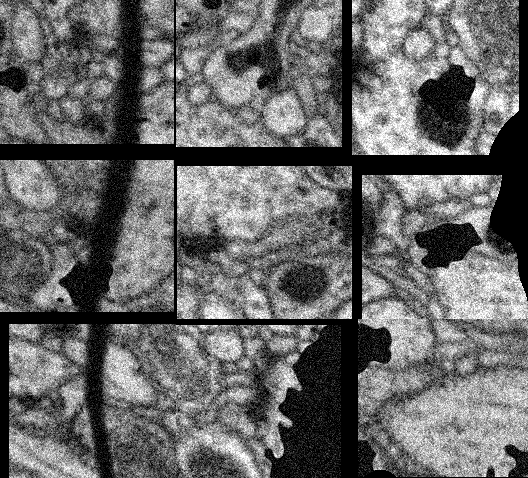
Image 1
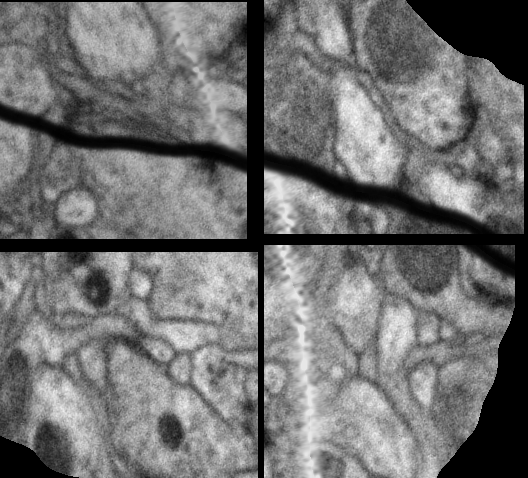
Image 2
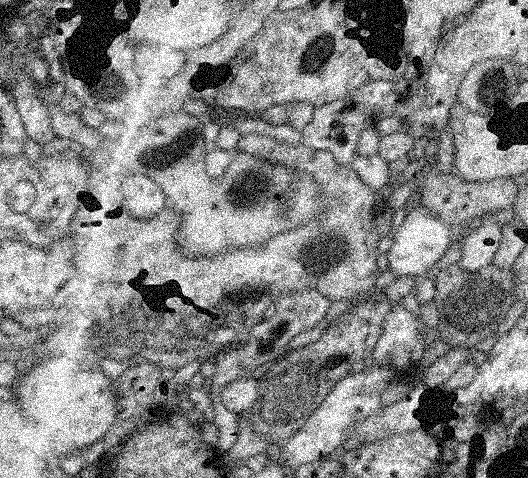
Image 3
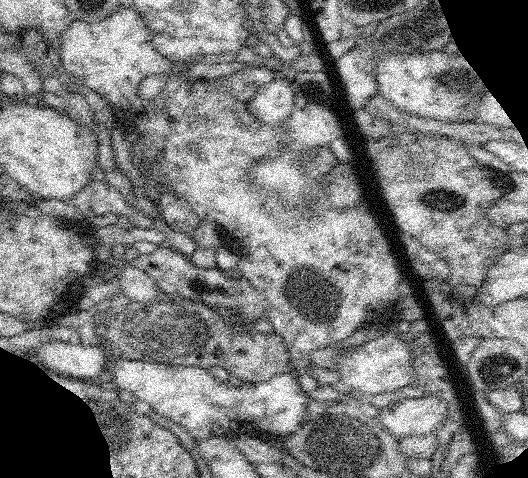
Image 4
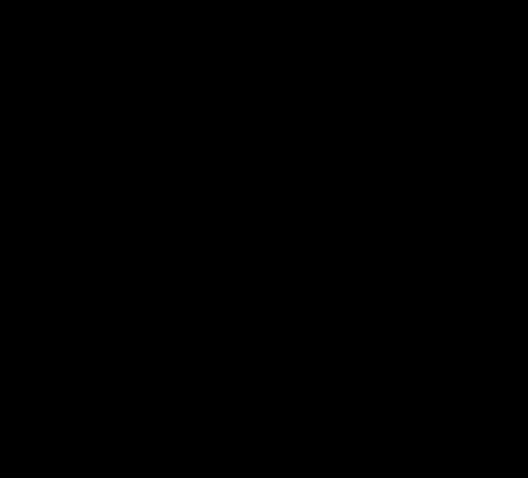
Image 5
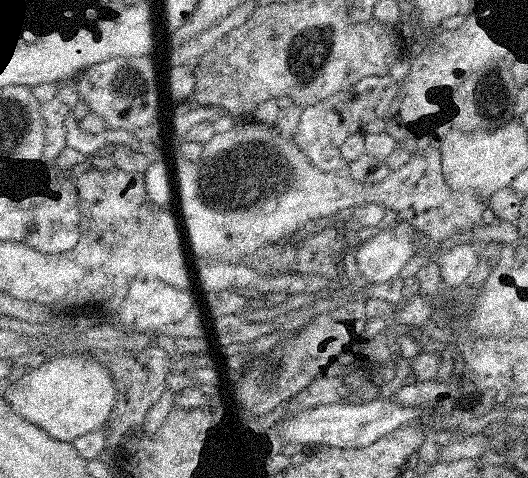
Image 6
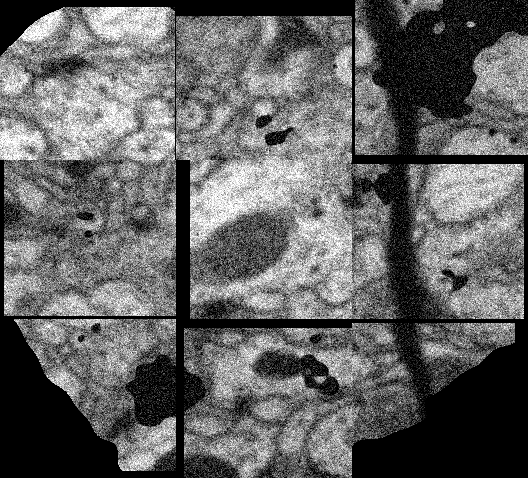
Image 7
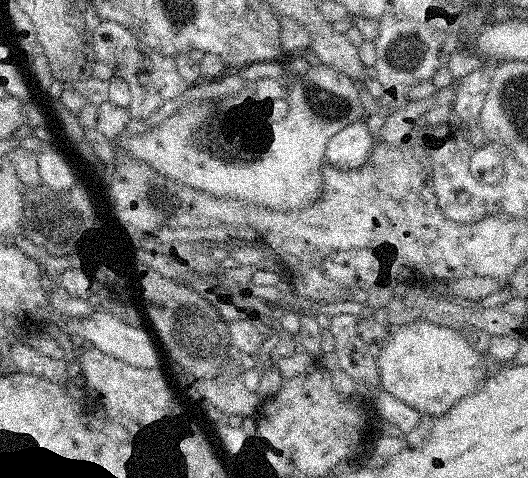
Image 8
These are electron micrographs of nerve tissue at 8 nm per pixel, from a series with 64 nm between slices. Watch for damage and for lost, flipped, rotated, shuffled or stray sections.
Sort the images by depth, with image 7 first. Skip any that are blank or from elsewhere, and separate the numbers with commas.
7, 1, 2, 4, 3, 8, 6

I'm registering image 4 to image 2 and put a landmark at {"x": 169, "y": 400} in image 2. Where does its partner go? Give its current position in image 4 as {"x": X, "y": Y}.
{"x": 410, "y": 202}

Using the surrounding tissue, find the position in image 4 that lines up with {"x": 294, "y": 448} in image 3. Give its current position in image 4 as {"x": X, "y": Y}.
{"x": 121, "y": 364}

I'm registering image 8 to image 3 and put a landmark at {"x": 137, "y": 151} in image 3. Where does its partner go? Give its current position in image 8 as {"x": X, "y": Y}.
{"x": 355, "y": 100}

